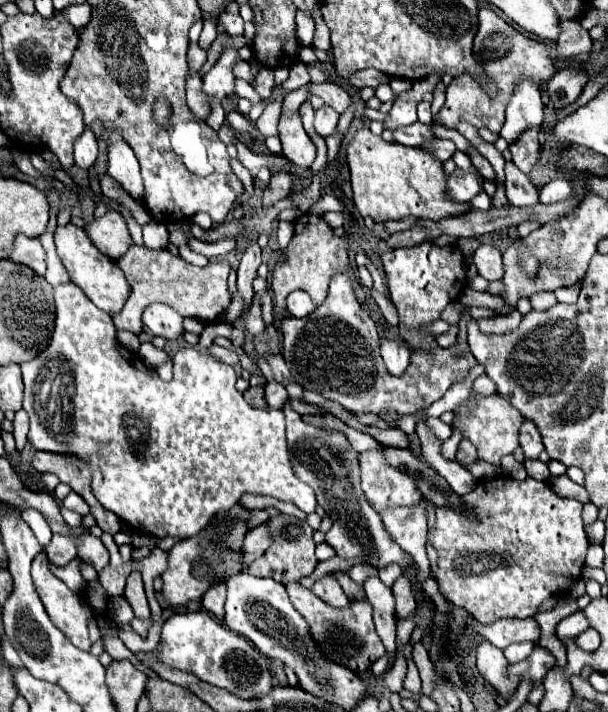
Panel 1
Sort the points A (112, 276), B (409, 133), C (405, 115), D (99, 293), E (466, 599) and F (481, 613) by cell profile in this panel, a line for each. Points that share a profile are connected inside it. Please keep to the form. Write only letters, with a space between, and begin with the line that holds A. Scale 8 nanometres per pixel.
A D
B
C
E F

